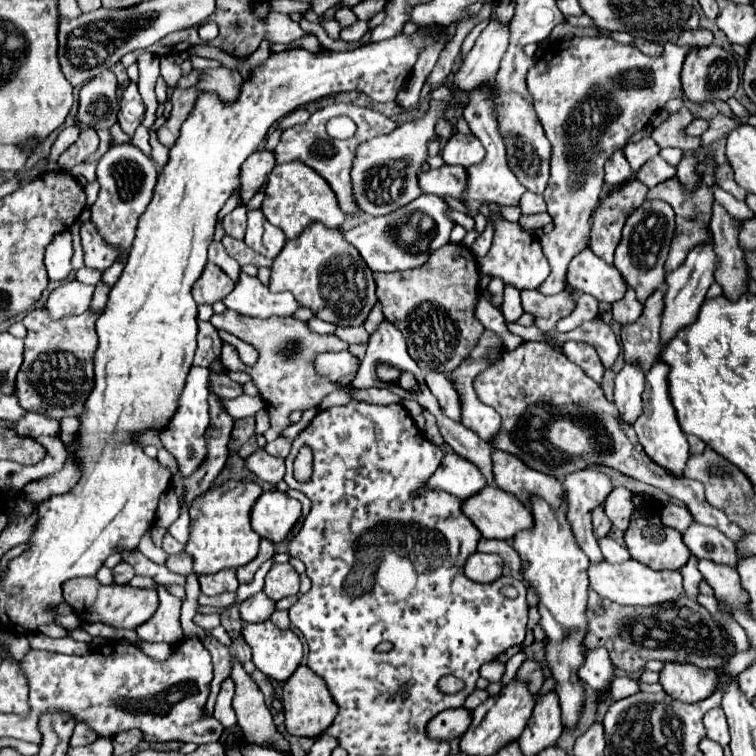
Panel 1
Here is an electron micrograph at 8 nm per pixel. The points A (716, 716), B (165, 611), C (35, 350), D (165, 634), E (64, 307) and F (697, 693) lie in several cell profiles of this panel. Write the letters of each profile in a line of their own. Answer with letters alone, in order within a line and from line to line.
A
B D
C
E
F

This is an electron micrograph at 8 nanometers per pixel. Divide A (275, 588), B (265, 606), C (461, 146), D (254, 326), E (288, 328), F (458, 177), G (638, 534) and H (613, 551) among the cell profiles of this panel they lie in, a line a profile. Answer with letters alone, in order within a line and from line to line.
A
B
C
D E
F
G
H

